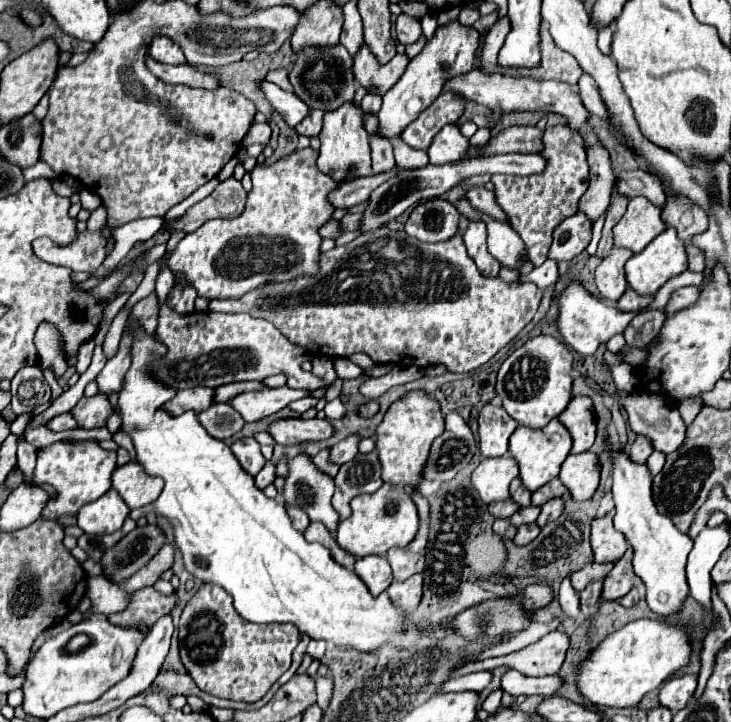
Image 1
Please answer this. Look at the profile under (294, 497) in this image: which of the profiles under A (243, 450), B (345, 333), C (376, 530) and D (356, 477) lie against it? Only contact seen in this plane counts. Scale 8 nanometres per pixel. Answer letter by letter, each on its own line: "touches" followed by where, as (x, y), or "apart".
A: apart
B: apart
C: touches (337, 527)
D: touches (332, 503)

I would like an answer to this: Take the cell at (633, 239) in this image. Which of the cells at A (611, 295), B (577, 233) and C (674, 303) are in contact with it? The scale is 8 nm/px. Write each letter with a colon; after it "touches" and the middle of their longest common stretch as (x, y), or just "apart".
A: touches (625, 247)
B: apart
C: apart

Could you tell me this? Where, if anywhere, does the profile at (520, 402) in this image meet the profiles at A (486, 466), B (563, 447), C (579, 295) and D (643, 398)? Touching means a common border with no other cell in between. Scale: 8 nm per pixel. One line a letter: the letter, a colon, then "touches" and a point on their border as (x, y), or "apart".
A: apart
B: touches (538, 428)
C: touches (567, 345)
D: apart

